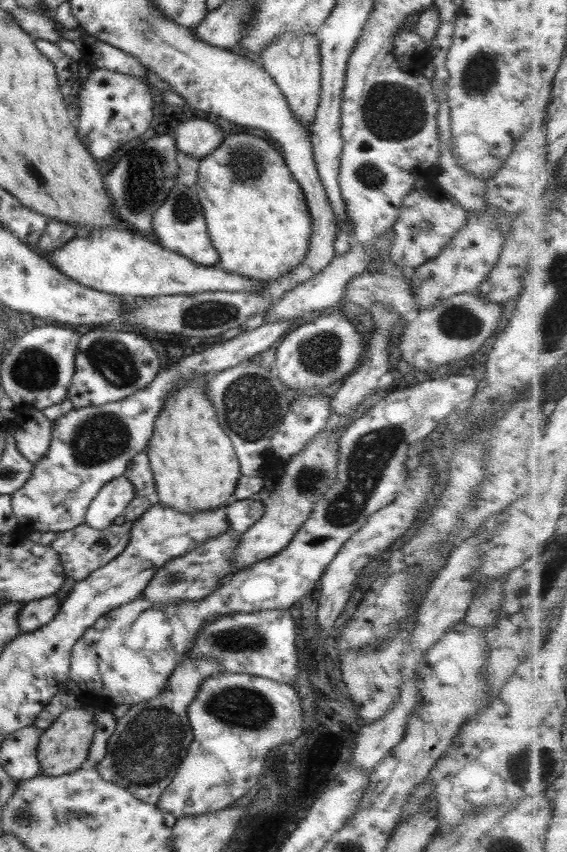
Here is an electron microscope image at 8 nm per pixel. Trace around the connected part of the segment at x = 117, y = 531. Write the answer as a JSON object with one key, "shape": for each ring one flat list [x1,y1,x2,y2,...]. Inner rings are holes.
{"shape":[[128,520,116,521,105,529,95,529,85,522,64,532,30,532,27,538,34,544,50,547,60,560,65,575,76,581,84,580,92,572,99,570,101,566,109,564,116,556,119,556,130,541,132,522]]}

